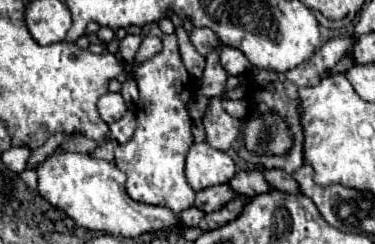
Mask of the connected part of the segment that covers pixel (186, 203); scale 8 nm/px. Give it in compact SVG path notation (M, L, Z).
M157 24L143 26L139 36L127 34L119 44L119 52L127 64L133 64L135 52L139 50L143 38L157 36L163 42L161 52L157 52L151 60L143 62L135 70L135 82L139 86L139 102L137 102L137 130L135 136L115 148L115 164L119 170L127 174L127 194L143 204L155 204L163 208L171 208L171 212L179 214L193 206L195 192L185 180L185 156L189 146L193 144L191 134L191 116L187 110L187 102L191 100L195 82L183 66L177 36L163 34Z

